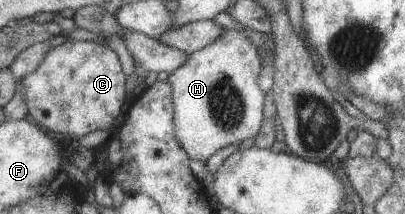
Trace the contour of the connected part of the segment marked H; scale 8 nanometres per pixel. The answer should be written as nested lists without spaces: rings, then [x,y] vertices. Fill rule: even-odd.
[[[226,28],[212,43],[189,54],[184,65],[169,73],[169,82],[173,87],[175,109],[175,134],[181,148],[191,157],[203,164],[216,153],[216,150],[230,144],[242,143],[245,139],[256,137],[264,121],[264,93],[258,87],[257,77],[262,70],[261,57],[256,46],[246,36],[248,31]]]

